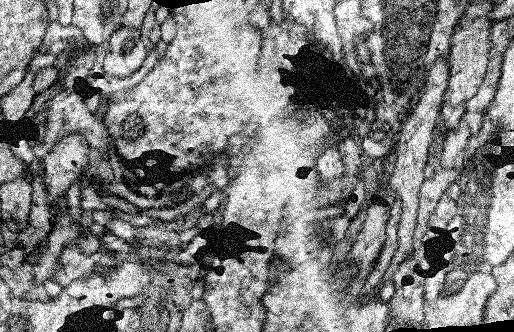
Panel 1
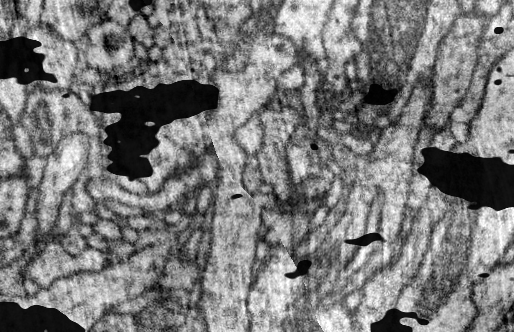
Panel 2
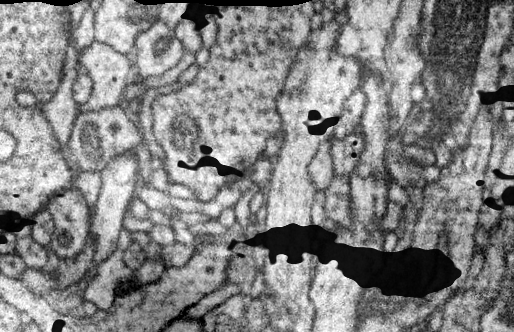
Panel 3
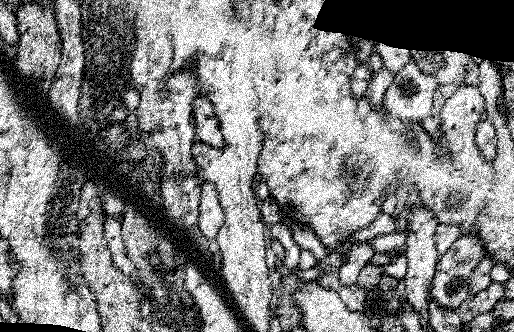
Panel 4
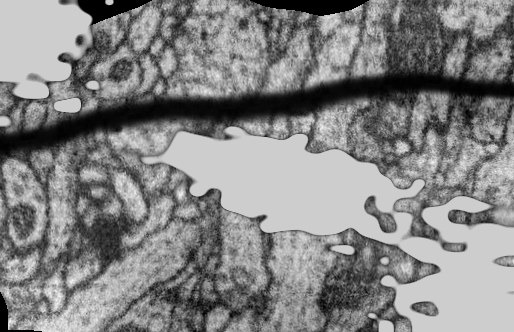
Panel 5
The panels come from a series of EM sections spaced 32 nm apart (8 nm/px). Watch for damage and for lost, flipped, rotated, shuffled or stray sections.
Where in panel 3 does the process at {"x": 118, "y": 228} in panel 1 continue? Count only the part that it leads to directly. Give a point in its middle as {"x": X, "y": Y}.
{"x": 162, "y": 235}

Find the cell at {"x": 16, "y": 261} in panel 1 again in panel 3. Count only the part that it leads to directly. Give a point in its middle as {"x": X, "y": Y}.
{"x": 39, "y": 281}

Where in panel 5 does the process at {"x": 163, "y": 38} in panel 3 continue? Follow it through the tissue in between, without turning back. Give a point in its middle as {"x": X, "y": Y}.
{"x": 117, "y": 76}

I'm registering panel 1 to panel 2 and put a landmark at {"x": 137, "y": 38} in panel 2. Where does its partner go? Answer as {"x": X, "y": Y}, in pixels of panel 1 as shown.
{"x": 148, "y": 38}

